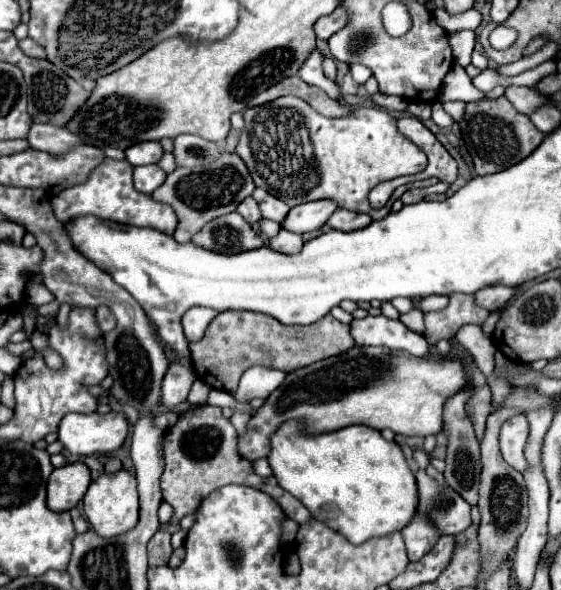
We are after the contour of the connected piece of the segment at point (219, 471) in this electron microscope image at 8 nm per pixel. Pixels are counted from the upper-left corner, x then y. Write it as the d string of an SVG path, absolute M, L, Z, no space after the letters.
M205 404L205 406L193 406L181 412L177 418L177 424L165 432L161 444L163 444L163 458L165 458L161 490L163 490L163 500L175 508L175 516L171 520L173 524L179 524L179 520L185 514L193 512L207 494L211 494L213 490L225 484L243 484L269 494L283 508L283 512L299 524L311 518L309 510L295 496L291 496L285 490L279 490L281 486L273 476L261 478L253 472L251 462L239 454L237 432L233 424L221 414L219 406Z

